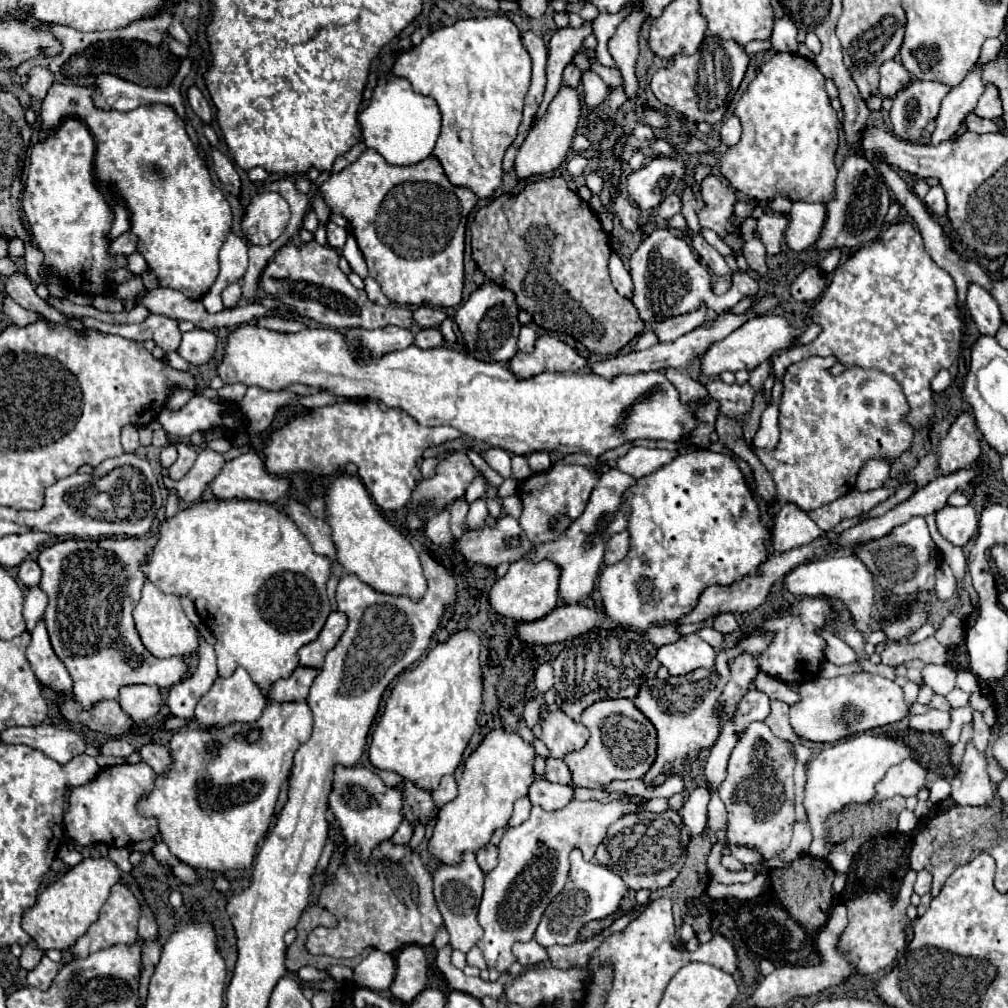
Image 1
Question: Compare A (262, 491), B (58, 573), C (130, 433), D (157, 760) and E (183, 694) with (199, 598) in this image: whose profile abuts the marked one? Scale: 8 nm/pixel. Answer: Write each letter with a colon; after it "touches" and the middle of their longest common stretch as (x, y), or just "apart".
A: touches (245, 499)
B: touches (144, 558)
C: apart
D: apart
E: touches (216, 660)

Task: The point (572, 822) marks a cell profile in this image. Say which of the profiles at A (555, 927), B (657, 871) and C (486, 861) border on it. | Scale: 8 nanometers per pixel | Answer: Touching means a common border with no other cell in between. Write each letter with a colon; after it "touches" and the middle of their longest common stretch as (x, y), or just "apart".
A: touches (564, 886)
B: touches (607, 831)
C: touches (497, 862)

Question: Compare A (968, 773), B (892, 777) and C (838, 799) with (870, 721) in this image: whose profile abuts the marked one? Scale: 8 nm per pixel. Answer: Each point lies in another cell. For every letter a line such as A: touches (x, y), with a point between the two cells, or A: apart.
A: apart
B: apart
C: touches (847, 737)

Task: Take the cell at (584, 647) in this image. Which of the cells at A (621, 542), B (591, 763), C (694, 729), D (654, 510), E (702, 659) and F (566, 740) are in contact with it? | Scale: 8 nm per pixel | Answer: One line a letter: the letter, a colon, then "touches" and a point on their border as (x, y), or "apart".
A: apart
B: touches (601, 699)
C: touches (641, 686)
D: touches (643, 635)
E: touches (656, 657)
F: touches (569, 715)

